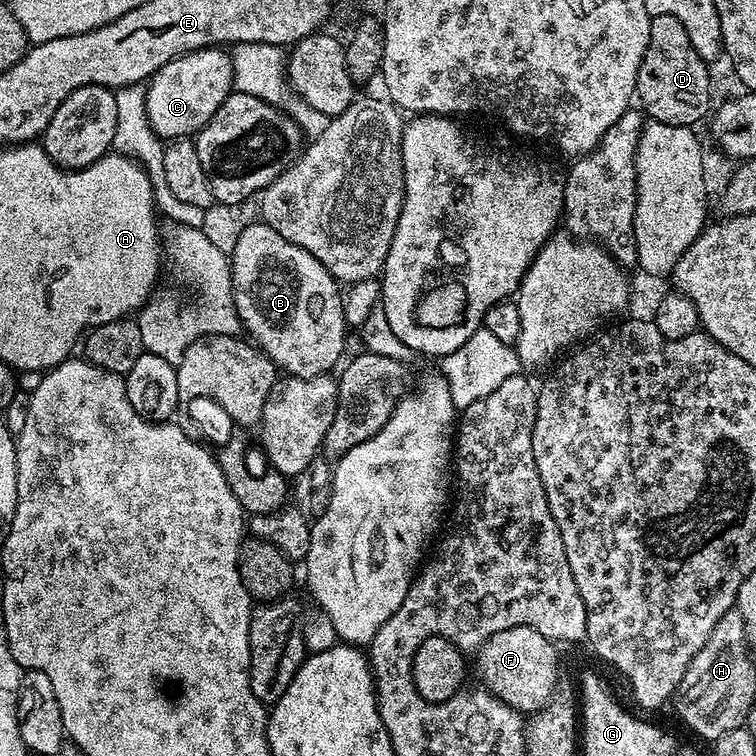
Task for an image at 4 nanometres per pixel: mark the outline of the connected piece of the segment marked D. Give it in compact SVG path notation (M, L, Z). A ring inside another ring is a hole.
M654 16L650 22L650 42L636 75L635 99L647 119L692 128L704 115L707 117L713 107L712 76L708 68L709 61L698 58L698 50L694 50L686 35L686 26L682 26L676 16Z

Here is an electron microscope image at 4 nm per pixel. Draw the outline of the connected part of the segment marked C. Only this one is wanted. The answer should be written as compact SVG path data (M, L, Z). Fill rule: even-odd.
M220 46L199 48L196 52L188 52L184 56L166 62L166 66L162 66L156 71L146 84L145 104L150 126L164 142L195 137L196 133L206 126L206 122L210 122L210 118L214 118L218 106L222 106L222 102L226 102L226 98L234 91L233 78L232 57Z

